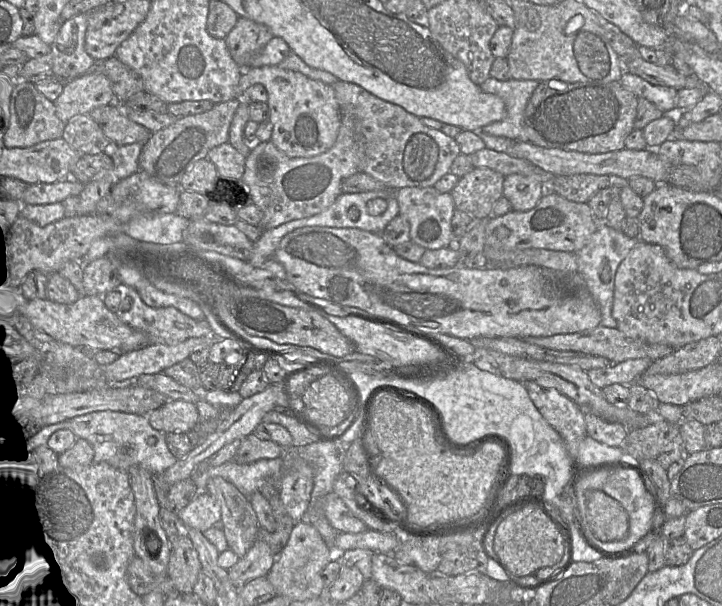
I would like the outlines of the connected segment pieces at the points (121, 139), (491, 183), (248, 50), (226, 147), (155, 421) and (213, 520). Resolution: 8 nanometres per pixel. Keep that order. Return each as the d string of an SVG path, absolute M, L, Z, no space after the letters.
M116 102L95 108L88 116L99 125L103 134L113 146L133 143L144 144L152 134L145 127L120 113Z
M474 167L459 178L450 192L455 209L468 213L473 219L488 219L496 201L503 196L504 177L486 167Z
M239 17L225 38L229 52L242 68L252 68L252 59L273 38L271 30L264 24Z
M227 142L212 148L207 158L215 165L218 178L242 182L246 157L231 144Z
M169 401L145 415L150 426L163 434L183 434L196 428L199 413L193 403Z
M202 493L194 497L177 517L188 527L203 532L220 523L220 505L213 496Z

